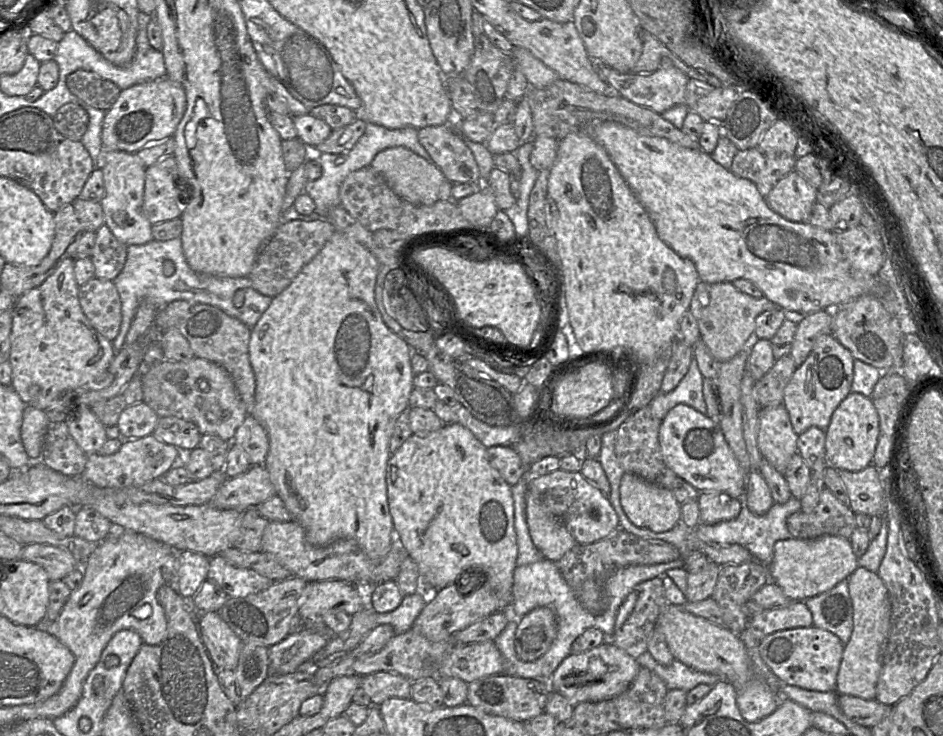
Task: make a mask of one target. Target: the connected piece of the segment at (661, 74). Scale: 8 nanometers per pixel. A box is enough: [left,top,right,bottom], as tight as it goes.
[599,58,690,114]

